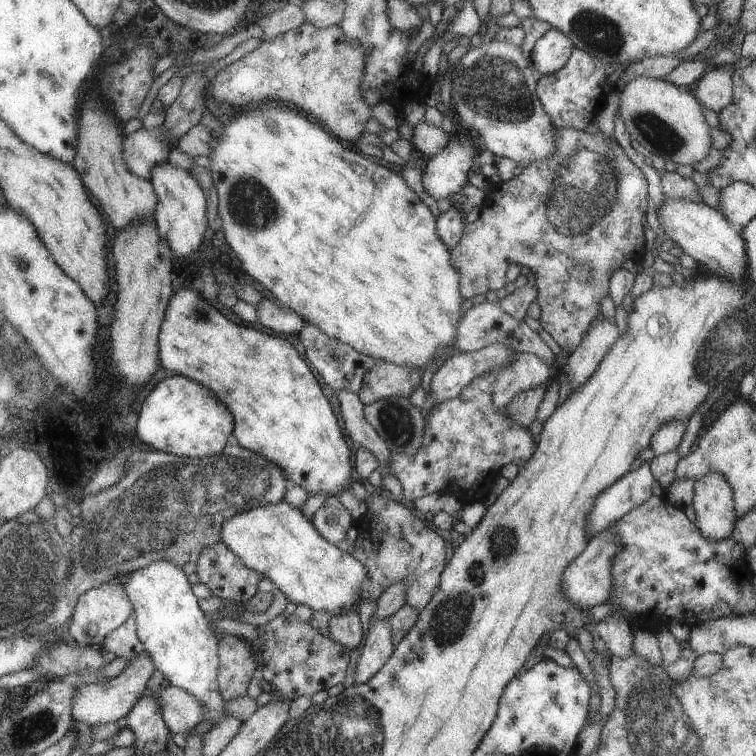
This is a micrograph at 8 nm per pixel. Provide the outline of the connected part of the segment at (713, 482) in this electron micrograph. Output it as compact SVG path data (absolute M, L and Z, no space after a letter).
M706 472L694 480L693 490L691 505L698 531L712 541L729 538L735 520L729 481L719 472Z

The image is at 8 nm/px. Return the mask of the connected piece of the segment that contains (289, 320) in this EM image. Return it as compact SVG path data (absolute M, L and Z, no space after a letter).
M261 299L255 306L256 321L277 334L297 334L306 322L296 313L276 302Z

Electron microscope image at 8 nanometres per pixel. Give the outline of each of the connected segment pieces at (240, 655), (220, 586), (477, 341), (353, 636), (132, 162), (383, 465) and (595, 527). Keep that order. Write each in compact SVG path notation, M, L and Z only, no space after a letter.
M223 634L219 640L218 691L224 701L246 694L247 684L255 670L249 648L243 640Z
M221 542L202 548L195 570L199 582L211 590L213 597L243 604L257 592L257 573L243 566Z
M476 299L475 304L467 309L458 322L458 330L454 340L454 350L468 353L485 348L488 344L498 342L515 353L529 353L540 358L549 368L555 368L556 356L538 334L531 330L522 320L509 316L498 304L484 299Z
M357 611L331 616L327 635L337 644L343 645L348 650L354 650L363 638Z
M143 126L123 139L123 158L126 167L135 176L147 179L155 164L165 163L172 142L167 138L164 126L151 130Z
M347 389L336 392L339 402L341 418L345 430L355 447L363 447L372 452L378 462L378 468L383 476L390 474L390 452L373 427L365 420L362 408L364 404L359 400L358 393Z
M646 461L637 470L627 472L621 479L600 492L586 520L587 532L591 533L591 537L609 527L633 507L637 508L645 502L652 495L653 482L650 461Z

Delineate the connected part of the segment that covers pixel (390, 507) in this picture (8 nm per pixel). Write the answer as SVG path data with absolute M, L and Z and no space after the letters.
M383 491L372 495L367 494L366 510L356 521L355 528L358 535L353 544L353 550L350 553L355 560L358 560L365 566L369 573L369 582L362 588L361 598L367 601L376 601L382 592L393 583L402 581L406 586L404 602L420 611L427 603L429 598L438 588L441 574L446 568L445 554L443 554L443 540L427 526L427 522L420 518L415 518L401 502L395 502L395 498L387 495Z

